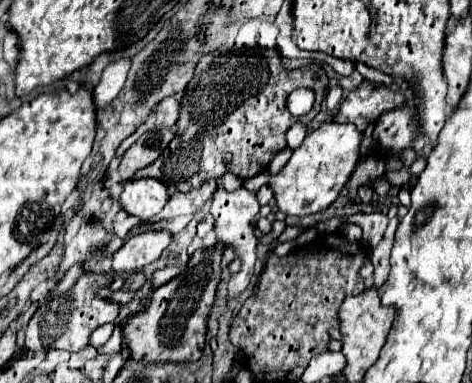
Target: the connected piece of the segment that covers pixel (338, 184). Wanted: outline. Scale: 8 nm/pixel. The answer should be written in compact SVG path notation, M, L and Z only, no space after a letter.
M324 120L316 130L312 130L300 148L296 148L282 168L280 174L270 176L262 172L244 182L248 190L258 190L268 184L274 190L274 198L278 210L288 216L308 216L326 210L342 192L346 182L350 180L356 164L360 162L360 146L364 140L364 132L356 132L354 124L338 124L334 120Z

